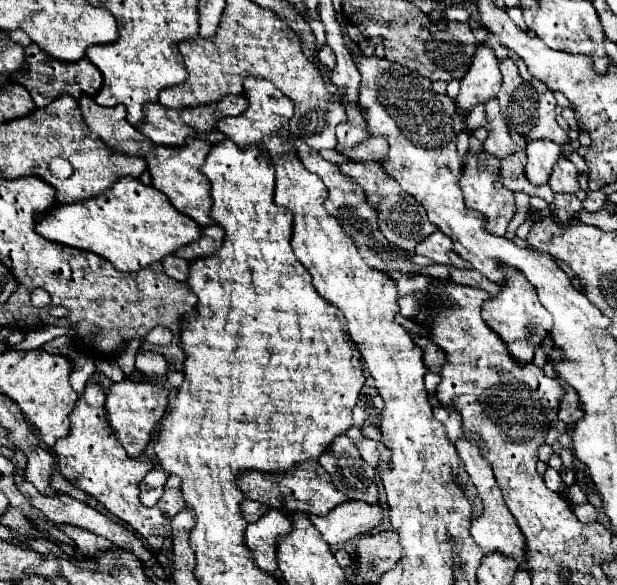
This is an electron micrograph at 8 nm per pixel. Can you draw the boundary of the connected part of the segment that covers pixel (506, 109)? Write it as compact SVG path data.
M512 59L500 61L500 71L504 77L504 83L498 91L500 113L510 129L518 131L520 135L528 133L536 121L538 93L528 81L520 77L518 67Z

